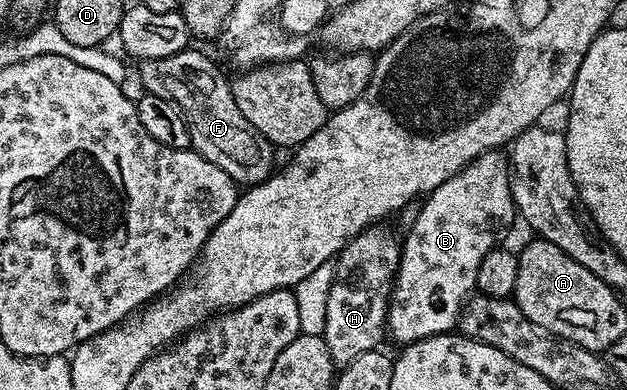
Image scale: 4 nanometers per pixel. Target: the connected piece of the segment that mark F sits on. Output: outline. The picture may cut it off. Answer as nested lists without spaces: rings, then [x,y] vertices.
[[[186,49],[171,57],[140,60],[138,67],[141,68],[138,69],[137,75],[141,78],[142,85],[145,86],[144,90],[150,95],[167,97],[175,105],[179,105],[189,130],[189,147],[207,161],[211,161],[211,165],[219,165],[219,169],[223,169],[223,173],[230,175],[234,183],[238,185],[262,183],[275,170],[273,144],[267,141],[267,137],[263,133],[259,133],[259,129],[255,129],[255,125],[251,125],[251,121],[247,121],[247,117],[243,117],[239,105],[235,105],[230,80],[228,78],[225,80],[224,73],[203,52],[193,50]]]

